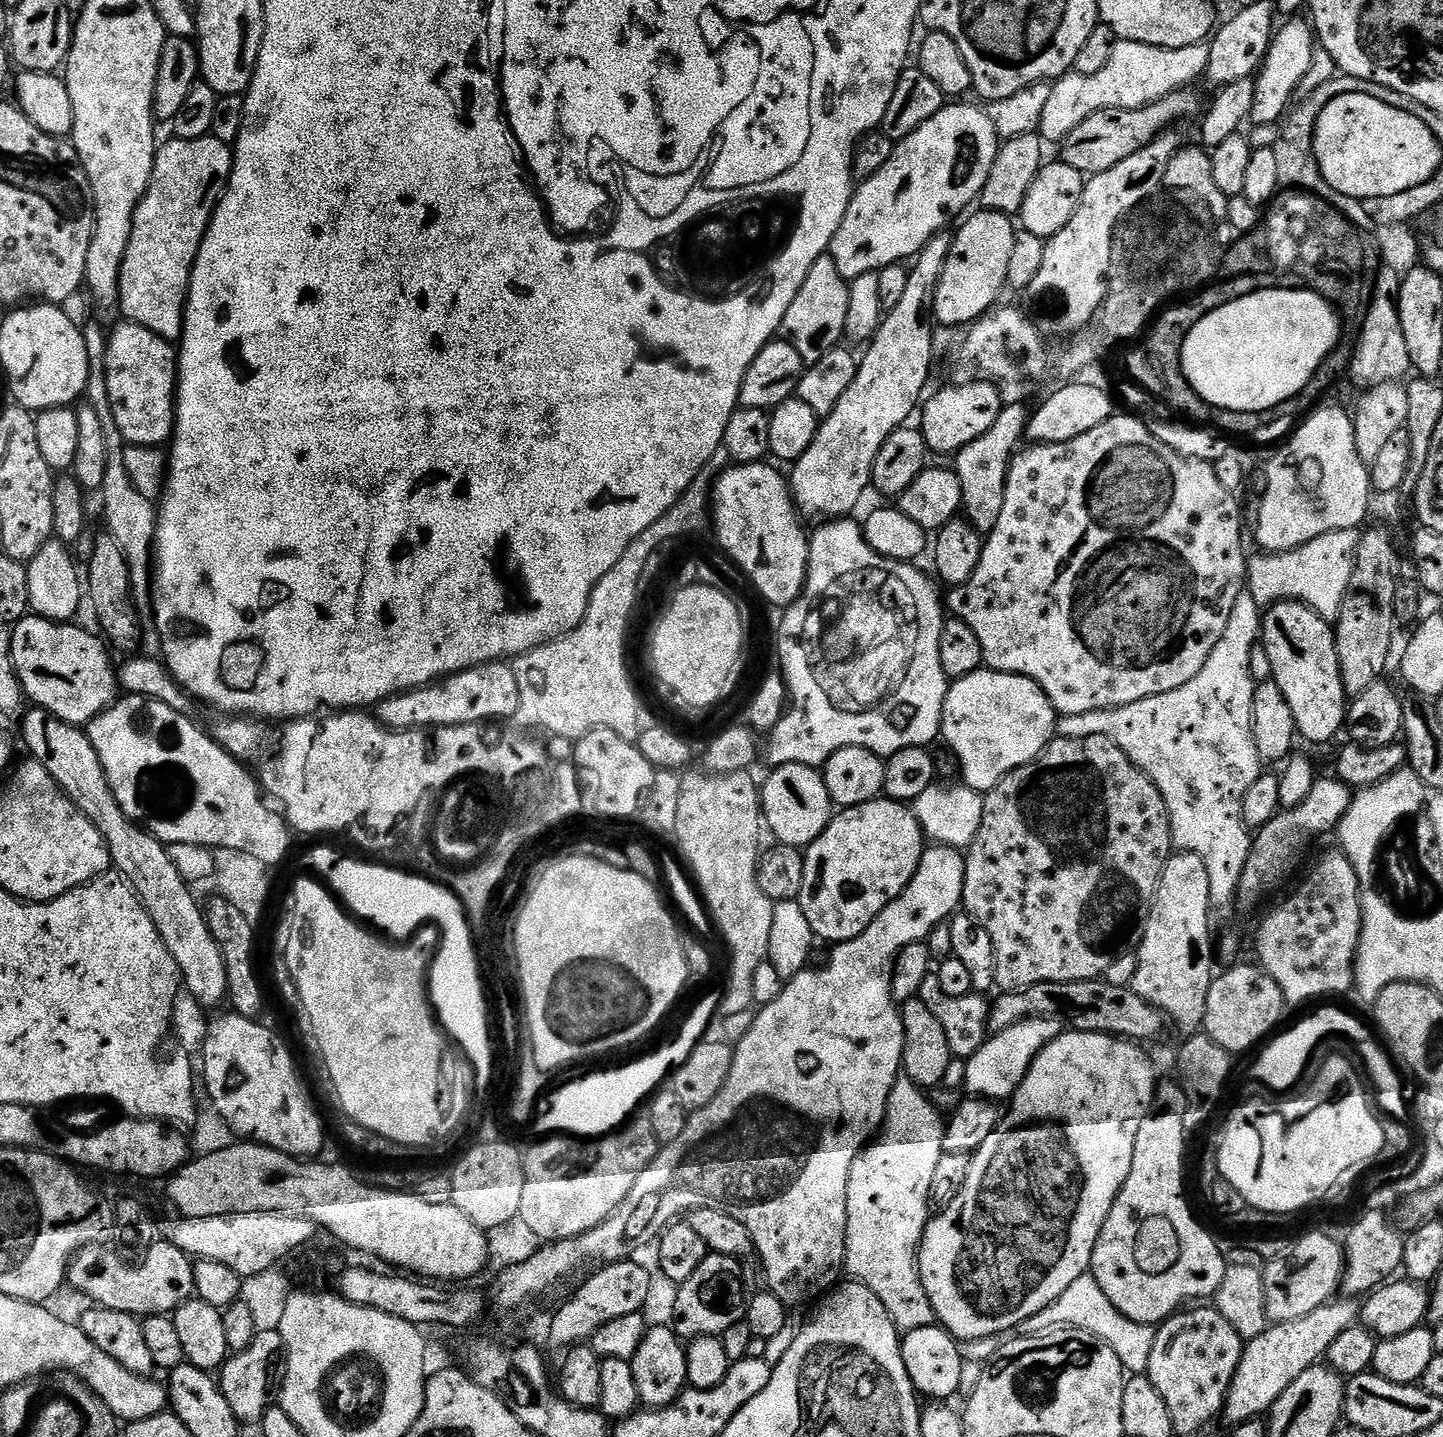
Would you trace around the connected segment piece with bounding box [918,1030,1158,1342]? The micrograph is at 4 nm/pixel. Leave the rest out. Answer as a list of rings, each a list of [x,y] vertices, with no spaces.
[[[1061,1031],[1060,1035],[1054,1037],[1034,1058],[1026,1078],[1010,1098],[1008,1113],[1005,1111],[1001,1115],[1000,1123],[990,1134],[990,1138],[986,1138],[986,1142],[982,1142],[982,1146],[971,1153],[970,1174],[966,1174],[966,1186],[962,1186],[962,1194],[958,1194],[958,1198],[954,1198],[950,1206],[937,1211],[924,1227],[924,1237],[921,1238],[918,1249],[920,1281],[930,1298],[930,1306],[939,1327],[947,1330],[957,1341],[981,1340],[1000,1336],[1011,1328],[1012,1331],[1019,1329],[1022,1322],[1046,1310],[1046,1306],[1055,1302],[1062,1290],[1066,1290],[1066,1286],[1074,1282],[1074,1278],[1085,1275],[1091,1269],[1098,1234],[1102,1234],[1102,1226],[1130,1174],[1130,1166],[1134,1162],[1134,1141],[1138,1139],[1142,1118],[1146,1118],[1152,1111],[1156,1098],[1156,1068],[1152,1065],[1151,1058],[1140,1048],[1143,1047],[1139,1043],[1114,1036]]]

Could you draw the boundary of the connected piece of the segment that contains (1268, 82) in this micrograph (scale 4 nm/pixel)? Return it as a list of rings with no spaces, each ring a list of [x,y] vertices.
[[[1304,18],[1289,19],[1281,28],[1279,25],[1278,31],[1272,37],[1272,45],[1268,48],[1266,58],[1260,66],[1260,71],[1254,76],[1256,81],[1254,106],[1250,117],[1253,125],[1279,125],[1285,119],[1286,113],[1293,103],[1292,95],[1300,92],[1302,78],[1306,78],[1306,74],[1310,70],[1312,54],[1317,47],[1318,40],[1314,35],[1313,25],[1307,19],[1304,19],[1305,21],[1300,19]]]

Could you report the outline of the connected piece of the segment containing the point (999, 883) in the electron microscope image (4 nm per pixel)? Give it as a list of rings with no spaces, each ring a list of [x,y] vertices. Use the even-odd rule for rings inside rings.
[[[1061,736],[1053,739],[1037,760],[1031,760],[1030,763],[1007,772],[998,782],[998,786],[991,788],[984,796],[982,822],[978,826],[978,834],[968,845],[964,858],[966,882],[962,908],[967,915],[973,916],[979,924],[986,926],[986,934],[990,934],[990,942],[994,942],[996,988],[1006,992],[1018,992],[1038,982],[1095,980],[1103,977],[1104,971],[1114,962],[1118,962],[1118,958],[1122,958],[1127,952],[1136,952],[1144,937],[1144,927],[1152,909],[1152,899],[1160,875],[1173,852],[1174,845],[1166,802],[1158,786],[1154,786],[1152,779],[1141,768],[1134,766],[1128,755],[1110,738]]]

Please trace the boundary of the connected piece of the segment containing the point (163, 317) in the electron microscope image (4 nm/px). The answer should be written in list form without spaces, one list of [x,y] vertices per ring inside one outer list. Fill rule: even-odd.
[[[211,134],[193,140],[172,138],[169,141],[169,144],[159,145],[148,189],[136,207],[130,242],[126,246],[126,256],[122,258],[118,312],[124,315],[121,317],[125,321],[146,326],[146,330],[158,334],[158,338],[176,342],[184,332],[184,303],[188,300],[192,267],[232,173],[233,149],[226,142],[218,142]]]

